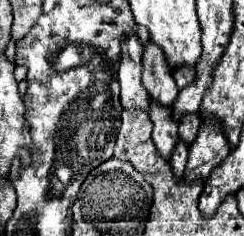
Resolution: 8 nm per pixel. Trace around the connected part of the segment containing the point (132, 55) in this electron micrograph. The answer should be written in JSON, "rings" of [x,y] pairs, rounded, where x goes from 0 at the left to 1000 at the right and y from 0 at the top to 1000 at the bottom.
{"rings":[[[557,148],[500,191],[500,258],[484,301],[492,428],[508,470],[615,470],[615,403],[582,360],[582,191]]]}

